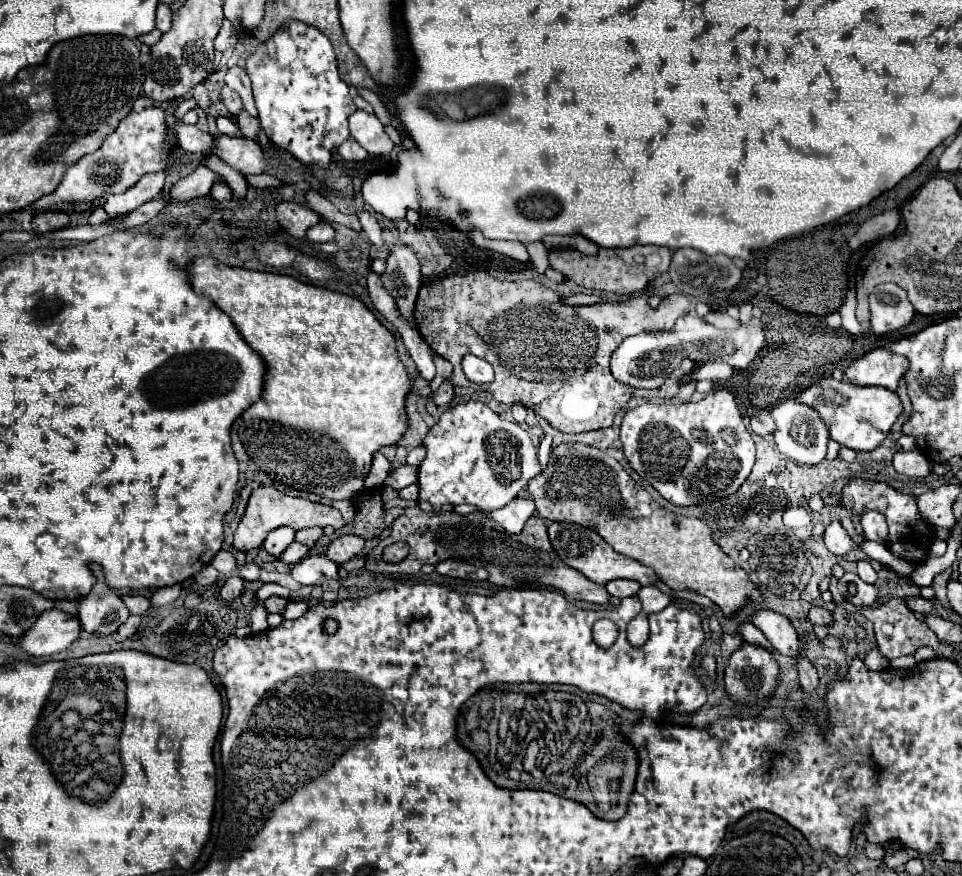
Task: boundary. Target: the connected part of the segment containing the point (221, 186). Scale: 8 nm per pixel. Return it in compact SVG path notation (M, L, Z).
M216 180L212 184L212 190L210 190L210 196L218 202L230 202L232 200L232 188L228 186L226 180Z

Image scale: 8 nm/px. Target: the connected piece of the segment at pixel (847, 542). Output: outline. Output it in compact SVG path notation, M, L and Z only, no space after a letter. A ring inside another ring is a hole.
M838 520L828 524L828 528L824 532L824 544L836 556L844 556L848 550L854 548L854 542L850 540L850 536L846 534L846 530L842 528L842 524Z

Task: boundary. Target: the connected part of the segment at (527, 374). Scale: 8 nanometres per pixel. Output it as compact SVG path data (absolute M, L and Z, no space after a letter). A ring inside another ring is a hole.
M480 270L424 284L414 314L428 346L454 366L450 376L454 386L472 388L472 382L460 368L460 360L466 354L474 354L490 362L496 372L496 380L478 386L480 390L490 392L494 400L502 404L522 402L552 428L566 434L608 428L614 414L632 398L674 398L696 368L694 362L682 360L680 368L670 374L666 384L658 390L626 386L614 380L608 368L612 352L626 336L672 330L676 318L690 312L690 300L686 296L668 296L658 308L648 304L646 294L626 302L602 302L592 306L562 306L560 298L560 294L540 282L502 282Z

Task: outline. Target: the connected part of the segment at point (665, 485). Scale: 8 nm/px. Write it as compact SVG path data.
M716 390L700 402L646 402L624 414L620 442L632 470L676 506L698 506L734 494L748 478L756 446L730 390Z

